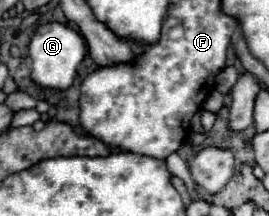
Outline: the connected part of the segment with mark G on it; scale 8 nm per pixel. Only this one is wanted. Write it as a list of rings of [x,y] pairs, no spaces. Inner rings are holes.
[[[48,22],[36,28],[36,32],[30,38],[28,44],[28,54],[32,58],[32,80],[44,88],[56,88],[56,90],[66,90],[76,76],[78,64],[82,62],[86,54],[84,38],[74,32],[72,28],[58,24],[58,22]]]

